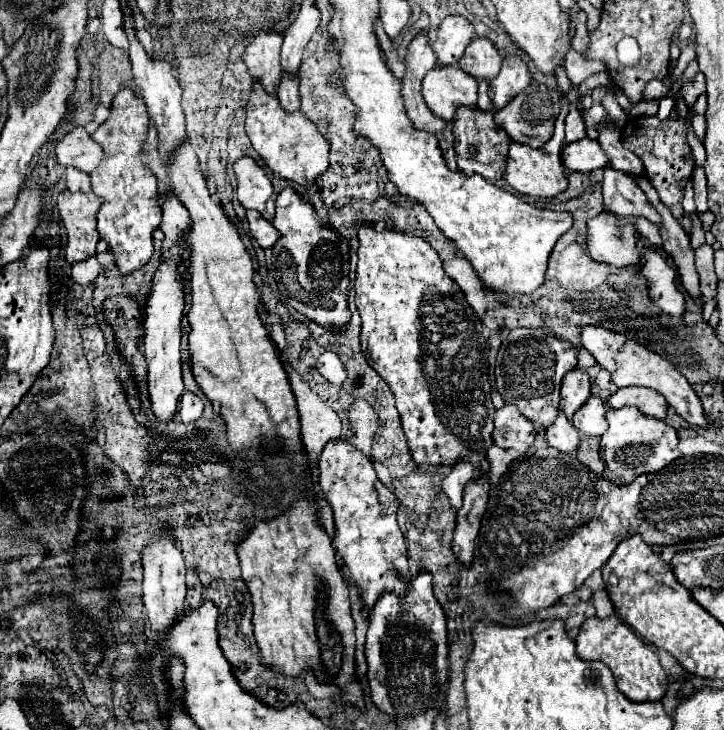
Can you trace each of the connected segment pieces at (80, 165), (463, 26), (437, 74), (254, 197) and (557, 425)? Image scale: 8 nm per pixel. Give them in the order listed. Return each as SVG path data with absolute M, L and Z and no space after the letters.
M76 127L72 129L58 145L56 145L56 159L60 165L64 167L76 167L80 171L86 171L86 173L92 173L104 153L102 153L102 147L86 133L84 127Z
M450 15L448 19L444 19L438 28L436 41L432 43L438 63L456 65L472 39L474 39L474 27L466 17Z
M434 67L422 83L422 95L428 107L442 119L454 121L460 105L476 107L478 81L458 67Z
M240 157L234 163L238 179L238 201L244 209L260 211L268 221L274 219L274 201L272 201L272 183L262 167L256 165L252 157Z
M564 411L558 413L558 419L546 427L546 439L552 447L556 447L562 453L570 453L576 451L580 445L580 433L576 431L576 427L572 427L572 423L566 419Z

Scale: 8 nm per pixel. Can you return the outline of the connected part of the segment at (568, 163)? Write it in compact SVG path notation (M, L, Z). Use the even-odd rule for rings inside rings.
M588 137L576 143L566 143L562 149L562 161L568 171L580 171L580 173L604 169L610 163L600 143Z

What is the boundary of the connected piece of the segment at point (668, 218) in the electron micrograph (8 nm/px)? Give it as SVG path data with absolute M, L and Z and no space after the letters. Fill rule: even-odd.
M646 177L638 179L638 187L646 193L648 201L658 209L658 213L662 215L662 227L660 227L660 235L664 241L664 251L672 257L680 281L684 285L684 289L692 295L694 303L704 307L704 297L700 293L700 283L698 283L698 271L694 267L694 249L690 247L688 235L684 233L684 229L680 227L680 223L676 223L676 219L670 215L668 207L664 207L656 195L656 189L650 185L650 181Z

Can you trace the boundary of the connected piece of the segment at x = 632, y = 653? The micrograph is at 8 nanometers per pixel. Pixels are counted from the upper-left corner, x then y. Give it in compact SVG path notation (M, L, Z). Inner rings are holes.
M616 615L606 619L586 619L576 637L578 657L584 661L602 661L614 673L618 689L632 701L660 701L666 693L668 675L658 655Z

